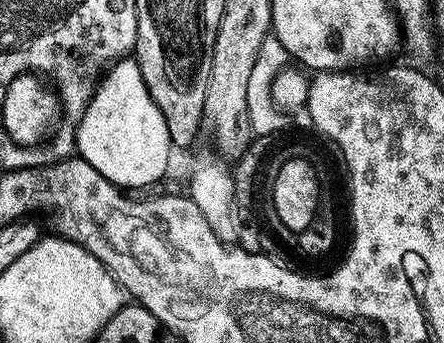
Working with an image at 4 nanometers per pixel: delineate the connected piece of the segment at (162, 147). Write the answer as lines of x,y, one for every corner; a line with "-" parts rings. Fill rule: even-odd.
123,58
110,65
80,118
74,143
81,159
123,190
146,188
165,174
172,153
168,122
148,94
137,59

